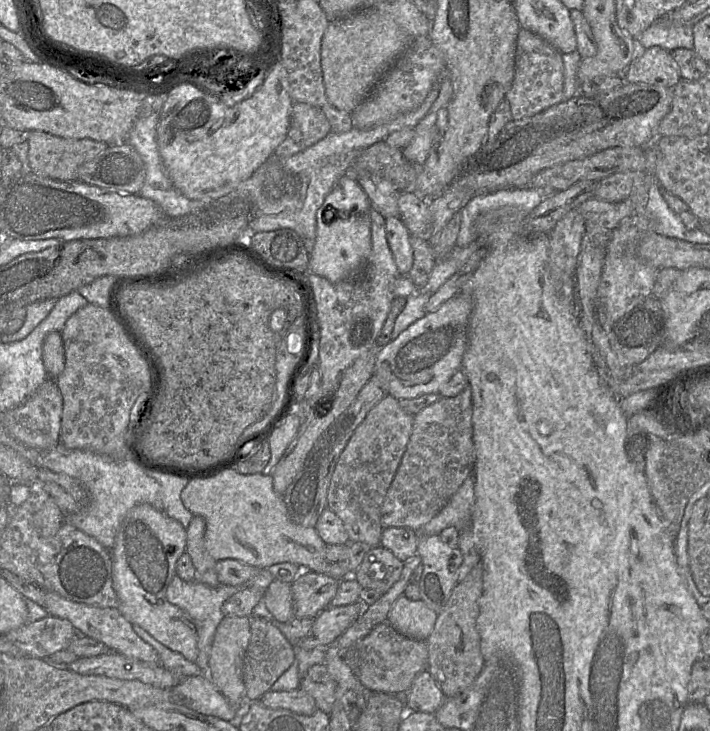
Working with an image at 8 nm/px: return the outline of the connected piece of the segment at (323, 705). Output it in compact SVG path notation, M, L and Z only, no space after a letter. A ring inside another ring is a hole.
M326 664L311 666L301 679L299 688L314 698L319 710L330 715L335 701L336 683Z

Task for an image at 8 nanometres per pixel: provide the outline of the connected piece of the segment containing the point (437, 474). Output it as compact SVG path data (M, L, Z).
M466 386L458 395L442 397L414 415L409 442L381 507L383 528L418 530L428 523L473 472L474 462L472 392Z

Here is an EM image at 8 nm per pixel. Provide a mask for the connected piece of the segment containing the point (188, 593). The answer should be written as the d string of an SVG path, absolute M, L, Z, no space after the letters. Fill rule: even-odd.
M175 575L167 587L167 600L171 604L186 611L194 621L198 634L197 645L199 650L195 664L202 669L205 677L210 677L209 658L212 642L218 625L225 617L222 611L222 605L228 598L239 592L241 589L242 588L240 586L224 584L220 584L217 587L211 587L199 580L186 582L182 580L178 575Z

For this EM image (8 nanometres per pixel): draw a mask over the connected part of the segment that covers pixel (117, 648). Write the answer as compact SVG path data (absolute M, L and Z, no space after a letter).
M45 591L45 595L46 600L44 608L47 611L48 616L70 621L80 634L100 641L109 651L142 662L160 664L158 654L154 648L135 633L132 624L124 618L117 608L89 606L68 600L52 591Z

